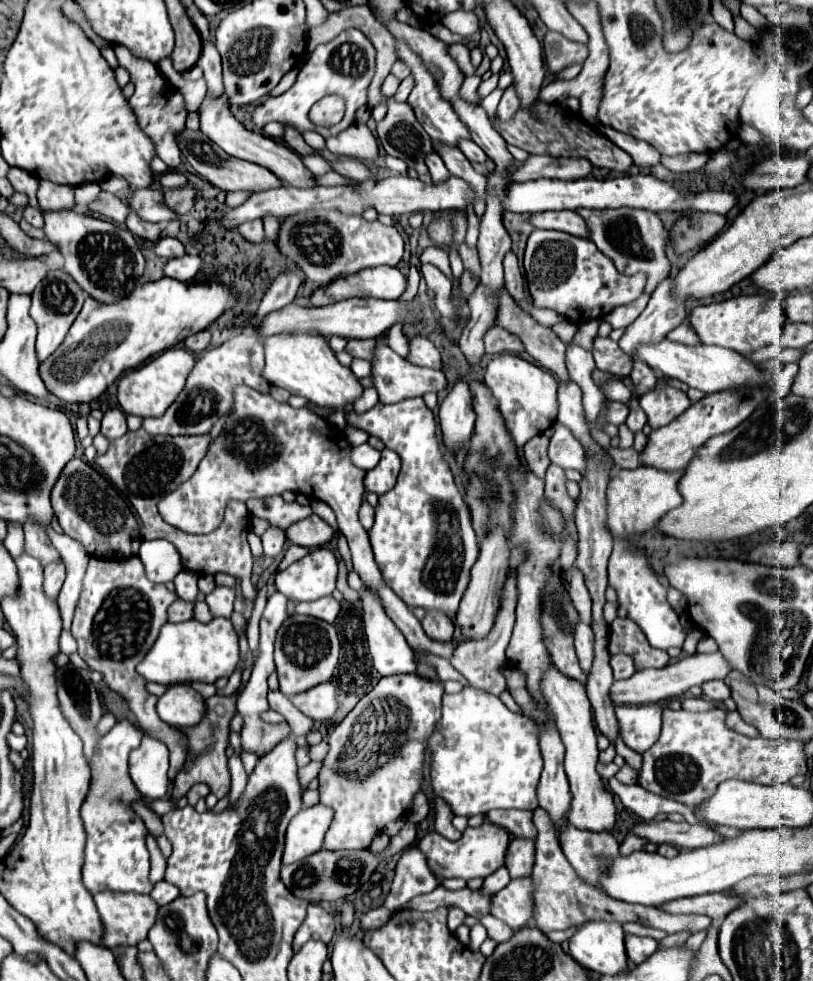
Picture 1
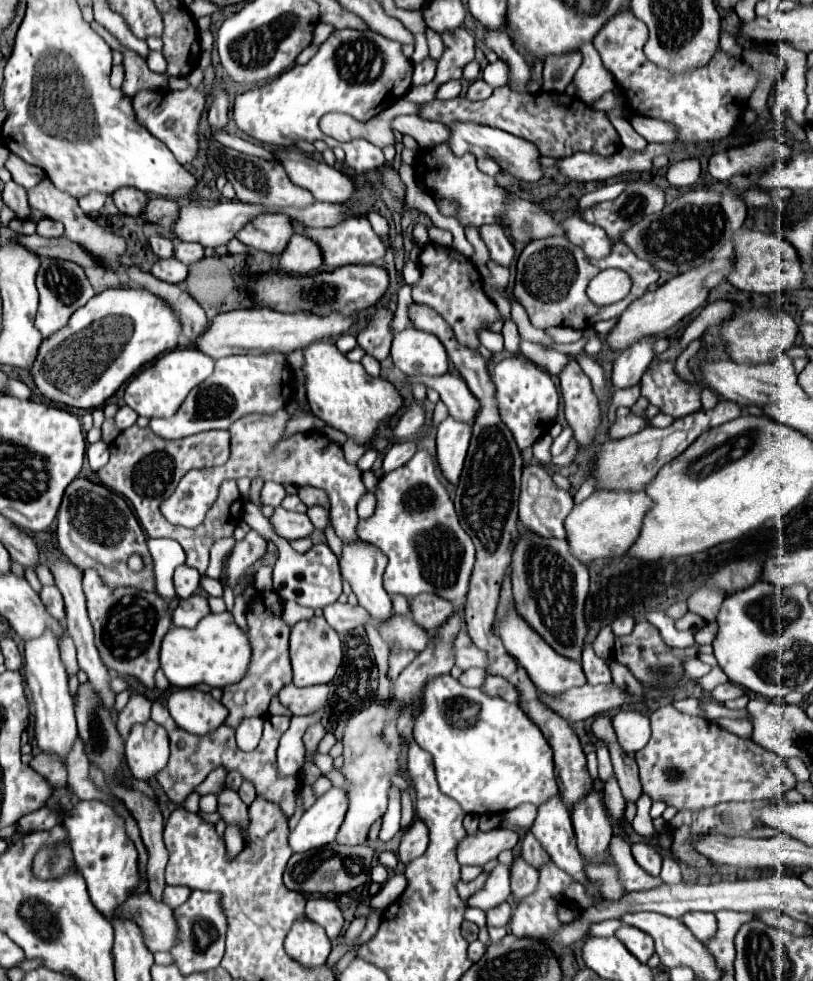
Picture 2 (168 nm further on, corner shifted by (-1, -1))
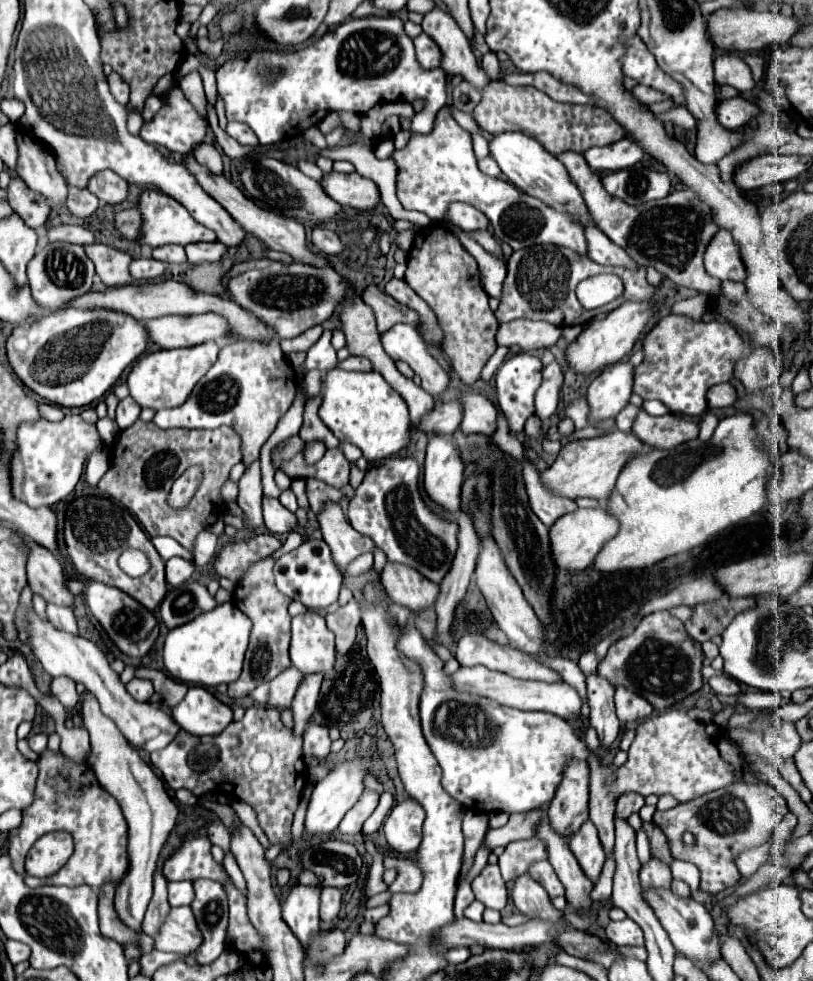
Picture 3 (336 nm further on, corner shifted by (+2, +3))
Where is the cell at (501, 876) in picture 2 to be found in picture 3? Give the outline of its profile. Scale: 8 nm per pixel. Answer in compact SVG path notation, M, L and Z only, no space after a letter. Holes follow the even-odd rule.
M529 838L529 840L517 840L505 846L505 852L499 856L499 868L505 882L519 878L529 870L533 862L547 860L545 854L545 842L541 838Z

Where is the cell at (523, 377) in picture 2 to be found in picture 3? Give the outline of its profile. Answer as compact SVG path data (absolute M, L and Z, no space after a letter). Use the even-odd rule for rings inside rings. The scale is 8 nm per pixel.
M521 352L521 354L515 354L515 356L509 356L497 370L495 374L495 390L497 390L497 396L499 396L499 408L501 412L505 414L507 422L509 422L509 428L513 434L519 434L525 426L525 420L535 414L535 406L533 406L533 398L535 398L535 392L541 384L541 360L529 352Z

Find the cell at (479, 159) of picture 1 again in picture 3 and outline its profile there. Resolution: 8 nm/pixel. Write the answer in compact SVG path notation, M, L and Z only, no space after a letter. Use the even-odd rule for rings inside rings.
M483 158L483 160L479 160L479 168L481 168L481 172L485 172L487 176L493 176L493 178L501 176L501 170L499 170L497 162L493 162L493 158Z

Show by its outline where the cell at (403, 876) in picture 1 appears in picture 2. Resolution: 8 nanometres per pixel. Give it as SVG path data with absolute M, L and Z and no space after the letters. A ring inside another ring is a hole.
M416 820L412 826L402 830L402 842L398 860L402 864L410 864L414 858L420 858L428 846L428 828L422 820Z

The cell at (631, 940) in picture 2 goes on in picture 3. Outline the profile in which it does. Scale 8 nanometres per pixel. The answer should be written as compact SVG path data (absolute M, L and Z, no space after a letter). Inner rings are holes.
M625 918L621 922L609 922L609 926L605 928L607 940L615 946L623 946L623 944L631 944L631 946L643 946L643 930L631 920Z

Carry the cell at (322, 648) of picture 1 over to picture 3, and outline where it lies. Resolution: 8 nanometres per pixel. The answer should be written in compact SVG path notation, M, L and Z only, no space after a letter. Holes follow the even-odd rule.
M311 612L295 616L291 622L291 662L303 674L325 674L335 664L335 638L325 626L325 618Z

